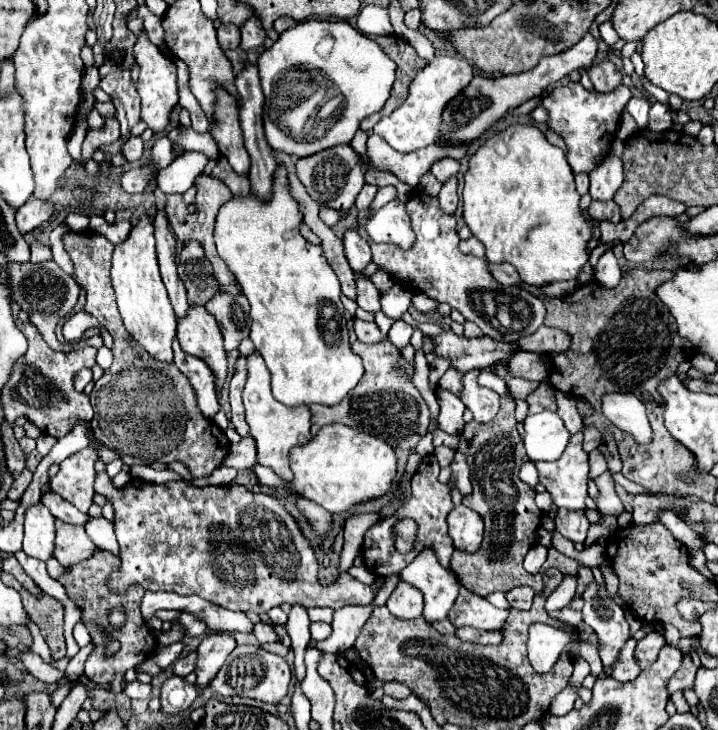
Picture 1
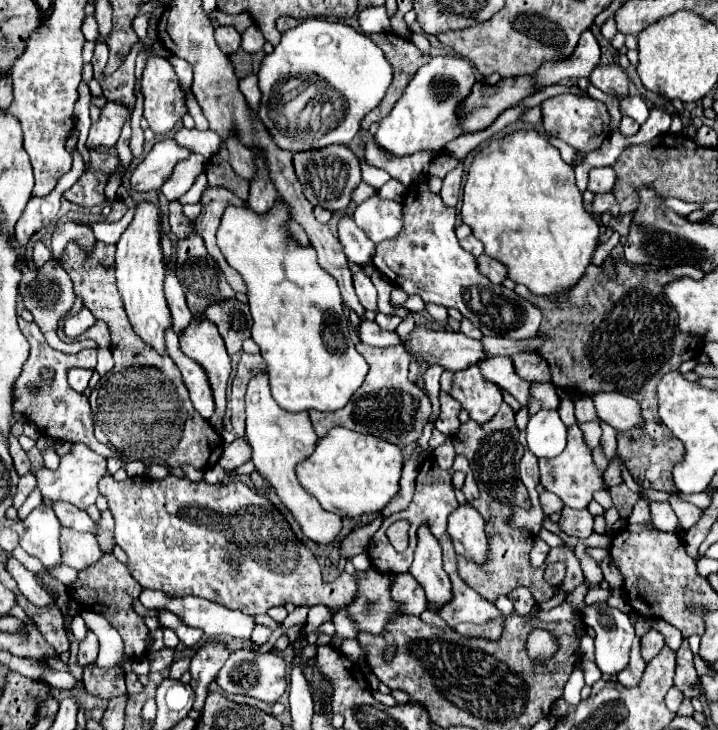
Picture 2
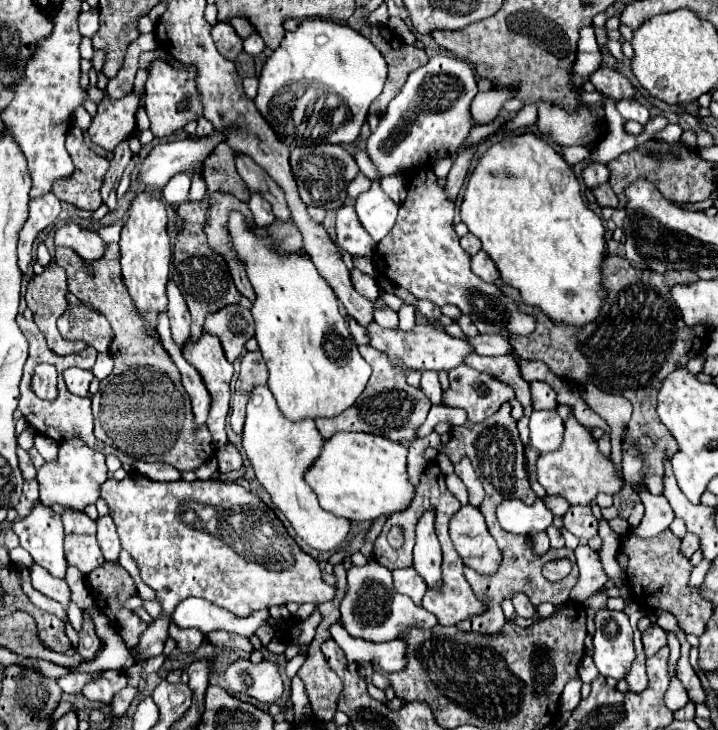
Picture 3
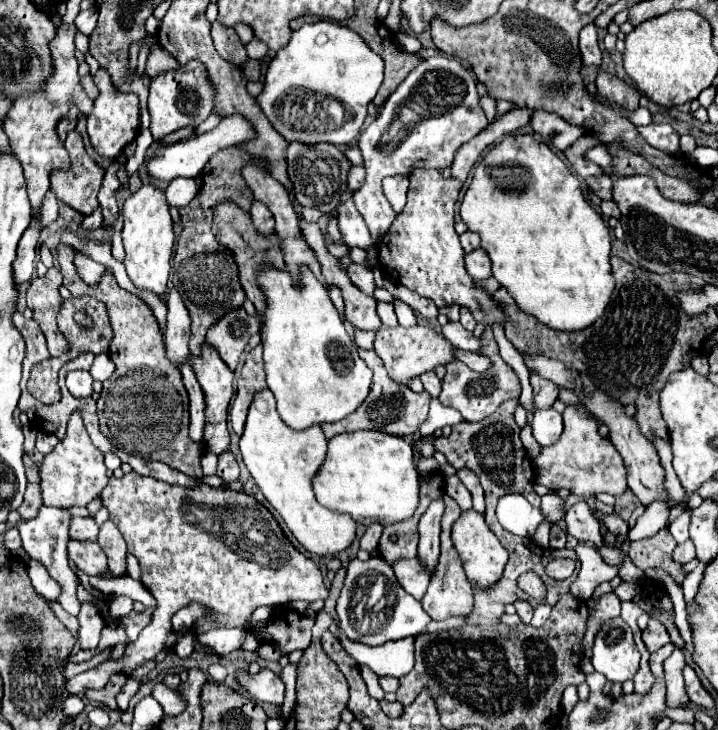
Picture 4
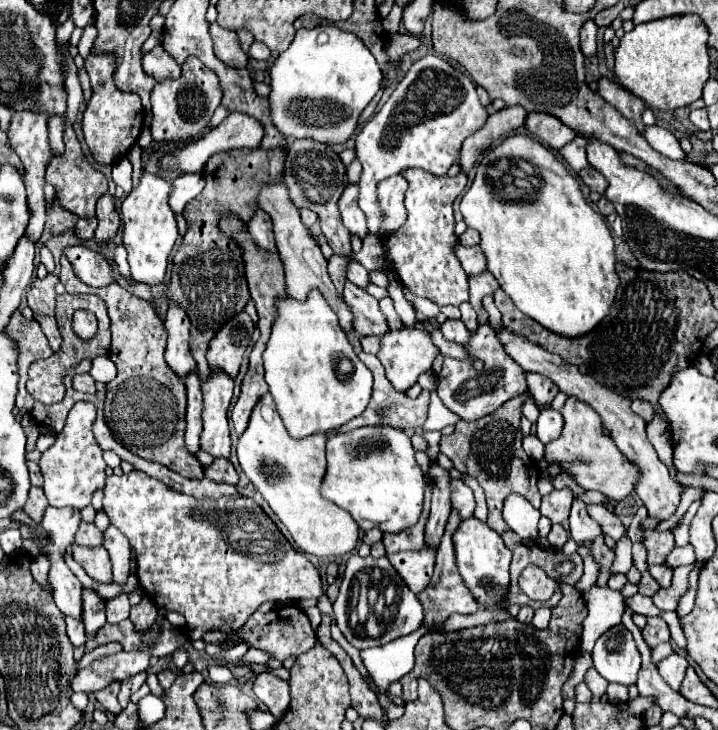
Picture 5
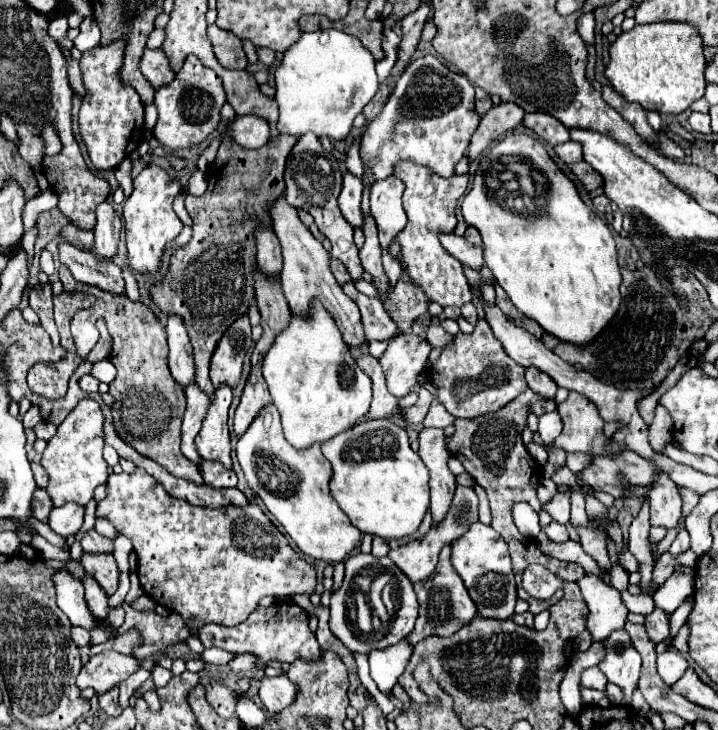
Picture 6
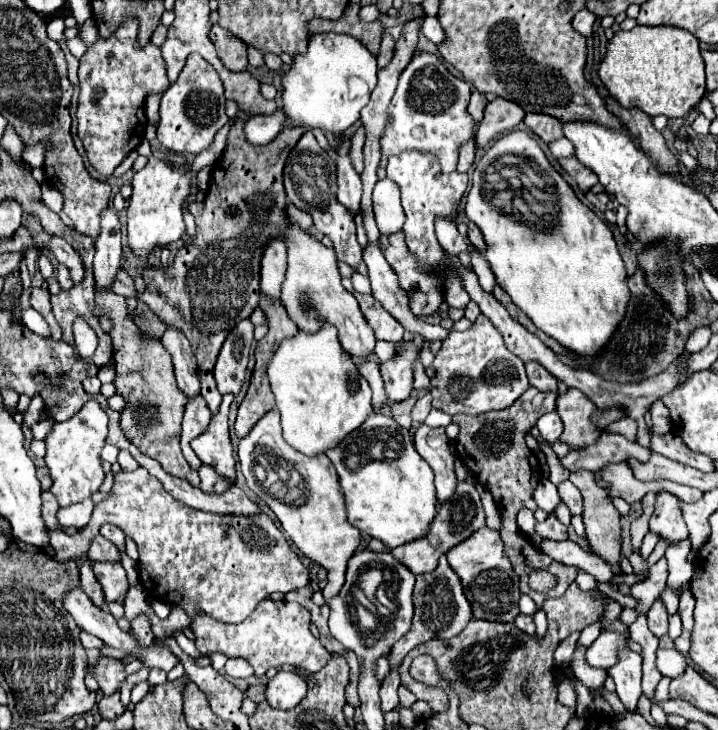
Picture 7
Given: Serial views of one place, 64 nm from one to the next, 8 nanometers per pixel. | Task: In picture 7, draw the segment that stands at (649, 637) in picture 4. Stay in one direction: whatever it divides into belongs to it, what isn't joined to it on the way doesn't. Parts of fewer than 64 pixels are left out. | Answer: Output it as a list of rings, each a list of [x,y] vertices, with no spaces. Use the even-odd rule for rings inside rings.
[[[660,598],[652,604],[652,608],[648,610],[646,616],[648,616],[648,626],[652,626],[652,632],[658,638],[668,634],[668,614],[666,614],[666,606]]]

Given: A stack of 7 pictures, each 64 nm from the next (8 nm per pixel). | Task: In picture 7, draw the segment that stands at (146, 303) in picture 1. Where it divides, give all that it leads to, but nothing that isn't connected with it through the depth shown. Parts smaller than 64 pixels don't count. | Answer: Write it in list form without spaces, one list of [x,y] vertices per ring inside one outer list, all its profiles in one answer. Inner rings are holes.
[[[229,120],[217,132],[212,145],[194,158],[194,162],[190,164],[188,170],[180,170],[180,168],[172,166],[168,160],[150,156],[148,164],[140,172],[134,174],[132,196],[130,196],[130,202],[126,208],[126,216],[128,216],[128,240],[130,240],[130,246],[136,256],[144,258],[158,244],[170,244],[184,236],[186,226],[184,226],[184,218],[182,218],[182,208],[188,202],[188,196],[192,192],[194,174],[199,172],[202,166],[213,164],[220,157],[233,124],[234,120]]]

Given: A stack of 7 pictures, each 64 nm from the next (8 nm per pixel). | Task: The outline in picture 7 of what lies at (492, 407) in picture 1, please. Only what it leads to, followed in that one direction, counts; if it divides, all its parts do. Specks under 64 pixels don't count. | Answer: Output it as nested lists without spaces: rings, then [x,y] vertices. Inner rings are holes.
[[[482,314],[470,330],[448,334],[426,374],[432,386],[432,406],[450,416],[504,410],[530,388],[524,362],[506,348],[502,334]]]

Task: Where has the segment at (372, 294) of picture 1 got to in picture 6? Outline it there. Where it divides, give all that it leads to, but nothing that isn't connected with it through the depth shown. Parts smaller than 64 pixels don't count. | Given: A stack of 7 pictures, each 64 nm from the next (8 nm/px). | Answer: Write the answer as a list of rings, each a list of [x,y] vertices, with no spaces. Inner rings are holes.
[[[308,132],[304,136],[300,136],[300,140],[296,142],[296,146],[292,148],[288,162],[286,162],[286,172],[284,172],[284,180],[286,180],[286,202],[294,208],[302,208],[306,212],[312,214],[316,226],[320,228],[320,232],[324,232],[324,236],[332,242],[332,256],[342,260],[344,266],[348,268],[350,276],[354,280],[362,278],[362,264],[358,258],[358,248],[352,240],[354,228],[344,220],[340,208],[338,208],[338,194],[340,194],[340,176],[342,176],[342,168],[338,158],[334,158],[330,152],[326,152],[320,144],[320,140]]]

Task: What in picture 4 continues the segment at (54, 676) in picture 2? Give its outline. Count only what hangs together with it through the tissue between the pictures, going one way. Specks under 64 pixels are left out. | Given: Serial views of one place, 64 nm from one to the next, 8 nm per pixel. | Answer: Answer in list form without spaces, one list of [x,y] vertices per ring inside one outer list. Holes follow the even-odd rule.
[[[132,470],[122,478],[112,476],[108,486],[102,490],[102,498],[104,498],[104,506],[112,514],[112,522],[118,526],[124,540],[128,542],[128,552],[134,554],[140,562],[142,584],[156,598],[158,604],[152,622],[140,632],[134,644],[126,646],[120,658],[116,660],[110,658],[98,664],[96,668],[86,670],[68,680],[66,688],[70,694],[84,694],[84,690],[88,688],[104,688],[110,676],[114,674],[130,676],[136,668],[152,660],[164,648],[166,634],[170,632],[170,618],[174,616],[174,612],[178,612],[180,608],[192,602],[206,606],[206,610],[212,614],[194,622],[192,634],[200,636],[214,628],[244,628],[246,620],[252,616],[252,612],[258,606],[280,606],[280,604],[290,604],[294,600],[314,602],[314,600],[326,600],[328,596],[328,588],[322,582],[322,574],[318,566],[290,544],[290,540],[284,536],[274,516],[254,496],[248,496],[240,490],[236,492],[236,490],[212,488],[208,484],[188,490],[188,488],[164,484],[154,478],[144,478]]]

